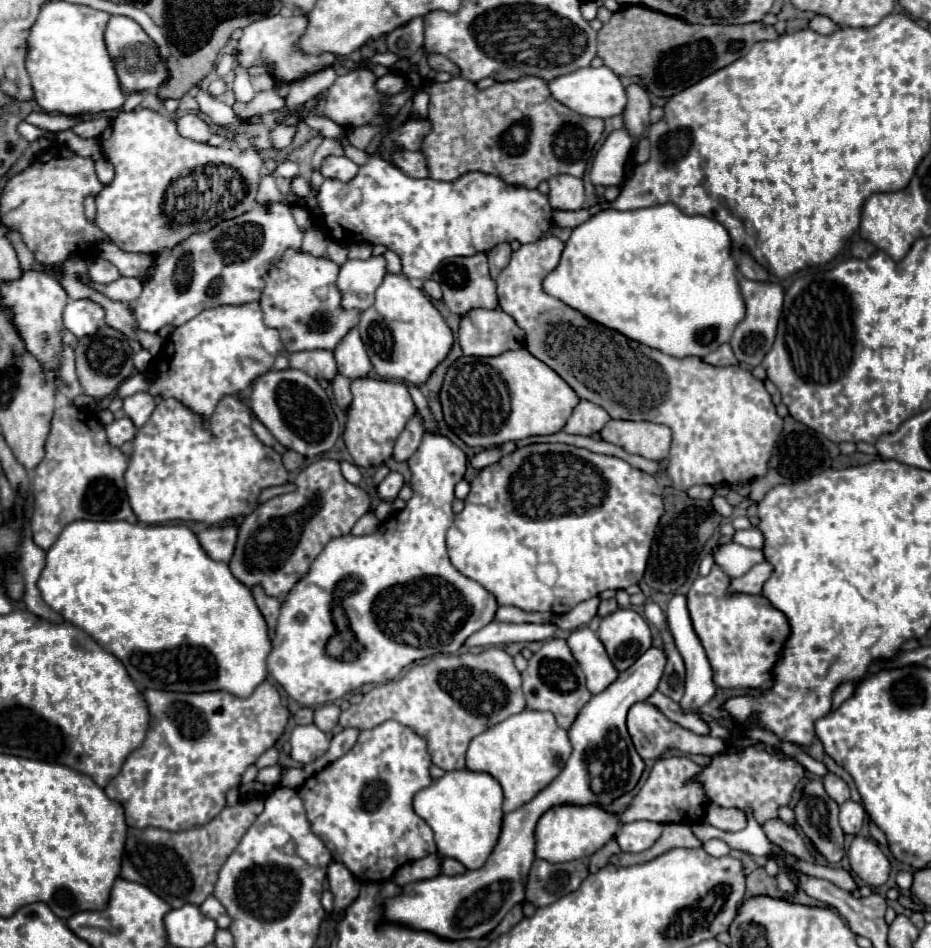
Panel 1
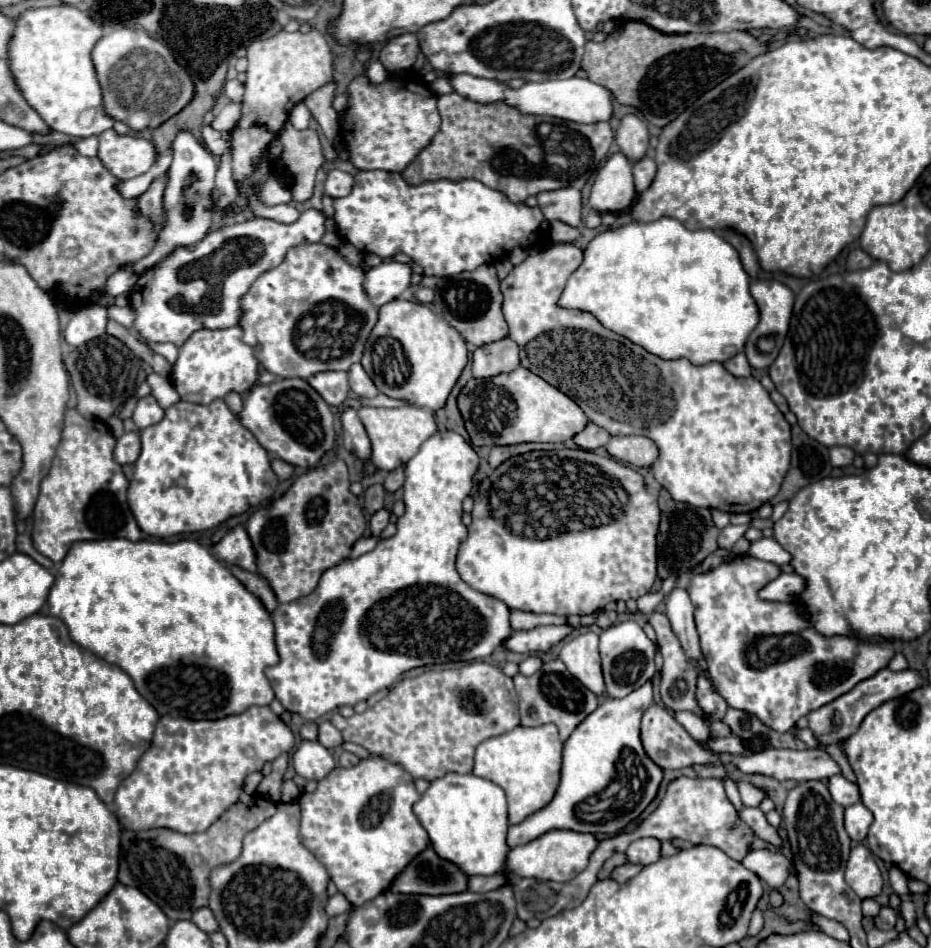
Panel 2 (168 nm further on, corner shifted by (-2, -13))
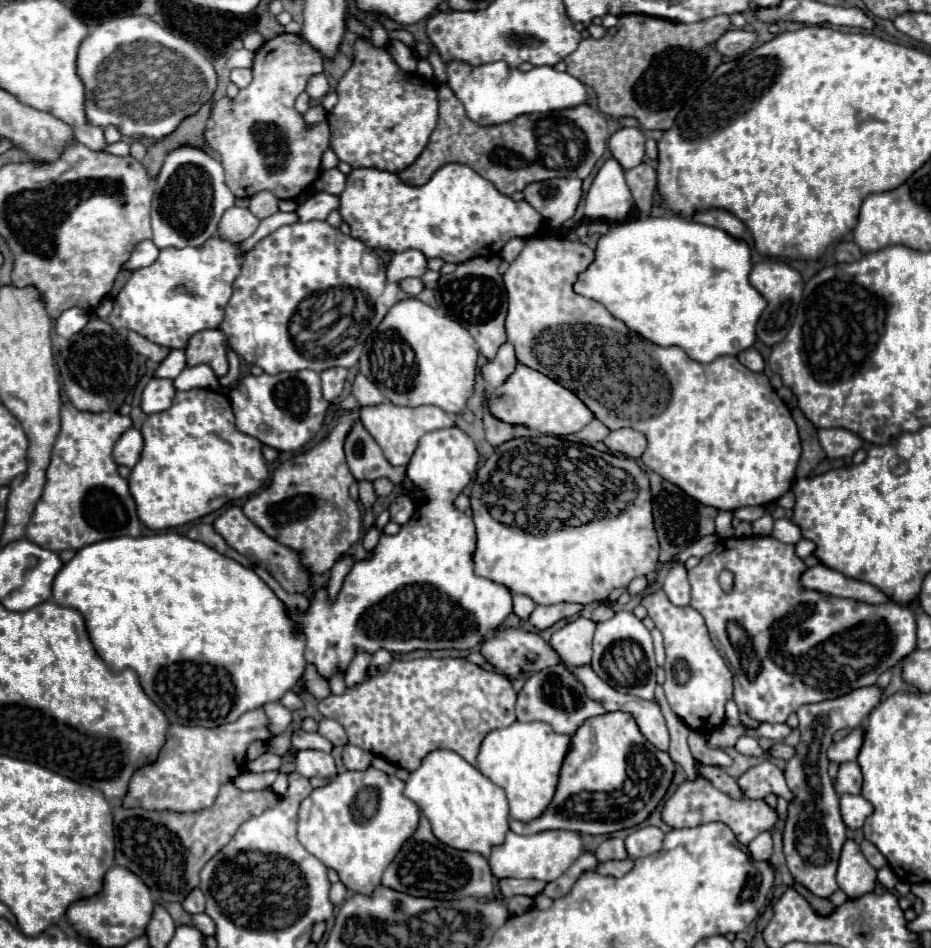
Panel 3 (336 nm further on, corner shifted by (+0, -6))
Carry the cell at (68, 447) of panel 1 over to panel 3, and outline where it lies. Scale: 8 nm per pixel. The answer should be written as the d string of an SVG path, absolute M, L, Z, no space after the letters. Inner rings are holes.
M71 403L61 407L61 433L53 447L53 457L47 469L47 483L45 483L43 495L37 501L37 507L27 525L25 537L29 541L57 553L65 549L77 551L85 545L91 545L95 541L109 539L109 537L119 537L119 535L139 537L141 535L141 523L135 511L135 501L129 493L127 481L119 475L117 463L113 459L113 445L121 437L121 433L127 431L129 427L131 427L131 419L119 413L79 411Z

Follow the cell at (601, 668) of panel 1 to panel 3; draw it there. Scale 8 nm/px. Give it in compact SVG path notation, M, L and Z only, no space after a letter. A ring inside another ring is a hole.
M577 617L559 631L555 631L549 645L567 667L591 665L593 633L595 633L595 623L591 619Z

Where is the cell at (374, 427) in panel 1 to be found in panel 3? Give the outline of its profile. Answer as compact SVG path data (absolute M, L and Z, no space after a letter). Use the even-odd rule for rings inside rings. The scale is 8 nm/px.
M383 401L379 405L365 405L359 409L359 417L363 427L371 433L371 437L377 441L377 445L383 449L385 459L391 465L407 465L417 441L429 433L429 431L437 431L443 427L453 427L455 419L453 415L441 411L439 407L433 405L421 405L421 407L401 407L401 405L393 405L389 401Z

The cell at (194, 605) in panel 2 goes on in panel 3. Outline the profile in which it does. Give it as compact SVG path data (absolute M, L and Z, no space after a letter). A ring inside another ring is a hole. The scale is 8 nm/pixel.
M157 533L149 537L113 537L103 539L101 543L85 545L75 553L75 557L61 567L53 581L53 601L61 607L77 609L87 625L89 639L93 639L95 651L101 655L101 659L113 669L133 669L139 675L139 683L143 691L149 695L149 699L167 715L169 723L181 723L181 725L201 725L201 727L217 727L221 723L237 721L243 713L263 707L269 701L279 701L303 675L305 671L305 637L295 631L293 621L287 617L285 603L259 579L259 575L251 569L245 569L237 561L217 553L215 549L207 547L205 543L193 541L179 533Z

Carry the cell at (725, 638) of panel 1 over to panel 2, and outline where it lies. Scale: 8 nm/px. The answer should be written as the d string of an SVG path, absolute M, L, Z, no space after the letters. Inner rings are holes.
M739 554L707 574L693 576L687 592L695 604L695 624L701 640L701 652L709 662L719 694L731 708L757 716L775 732L787 732L801 716L833 702L853 690L859 682L875 676L891 662L895 646L891 640L881 636L867 640L859 640L855 636L823 636L813 628L809 612L801 610L801 604L783 604L759 598L759 590L779 574L781 568L777 564L749 554Z

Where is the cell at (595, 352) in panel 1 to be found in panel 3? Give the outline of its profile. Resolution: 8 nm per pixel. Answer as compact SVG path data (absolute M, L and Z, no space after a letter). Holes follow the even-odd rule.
M531 237L525 245L525 249L521 251L521 255L509 265L509 269L503 275L505 281L505 289L507 289L507 299L509 299L509 309L507 309L507 319L505 319L505 327L507 327L507 339L513 343L515 353L517 353L517 361L547 375L549 379L557 381L559 385L563 385L565 389L573 391L587 407L589 411L601 421L605 423L605 427L609 429L621 429L621 427L631 427L641 431L647 441L649 447L643 453L643 463L647 467L651 467L655 473L659 473L663 479L667 479L669 483L677 485L679 489L683 489L689 497L697 499L699 503L711 505L715 509L725 509L725 511L735 511L739 507L747 507L747 505L767 505L771 501L777 501L785 491L791 489L793 477L795 477L795 467L801 455L801 441L797 435L797 425L791 419L791 413L787 409L787 405L777 397L775 389L769 385L769 379L763 373L753 373L747 367L743 367L735 357L727 355L727 357L717 357L713 363L697 363L693 359L689 359L685 355L685 351L681 347L659 347L649 343L647 339L639 337L637 333L633 333L631 329L625 327L623 321L617 321L615 317L611 317L611 313L597 301L581 297L573 291L573 283L577 279L577 275L581 271L587 269L587 265L593 261L595 253L593 249L589 249L585 243L577 241L577 239L557 239L557 237Z

